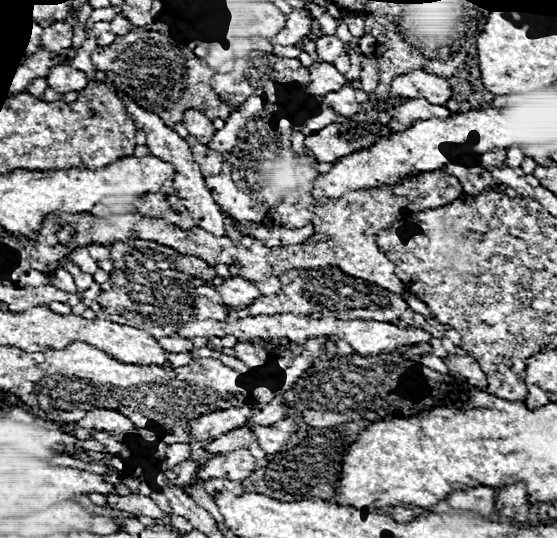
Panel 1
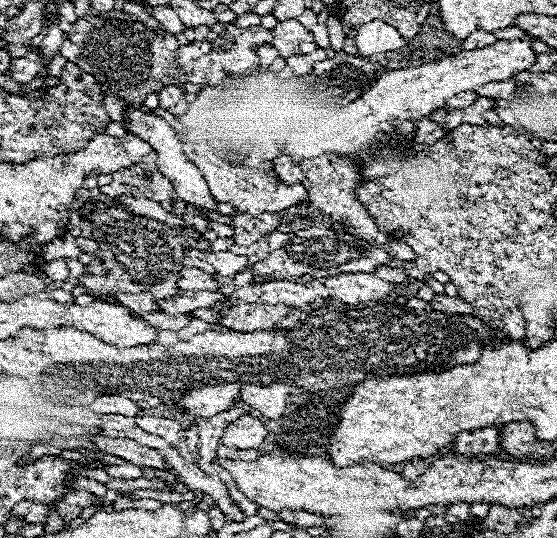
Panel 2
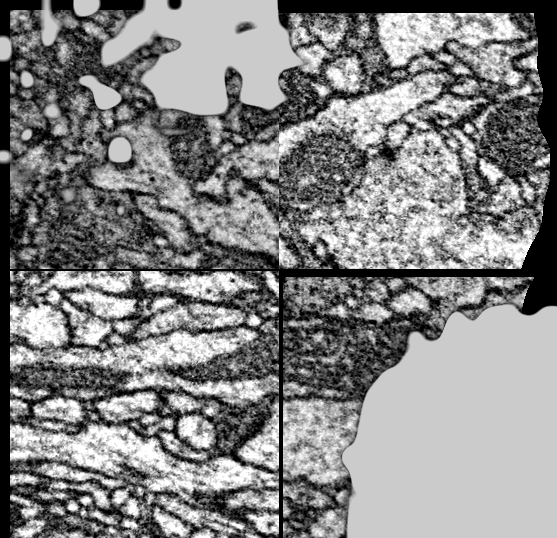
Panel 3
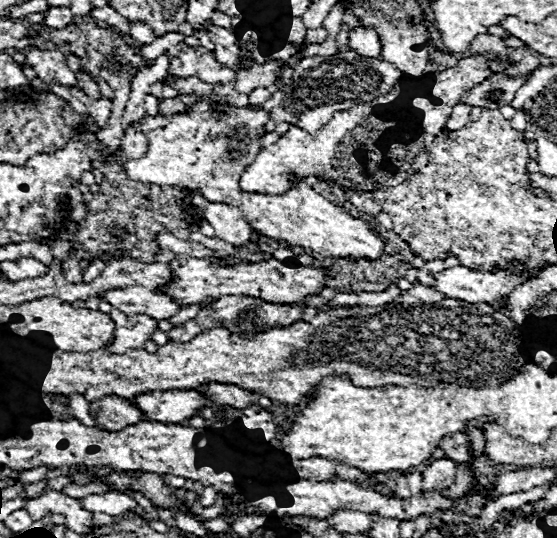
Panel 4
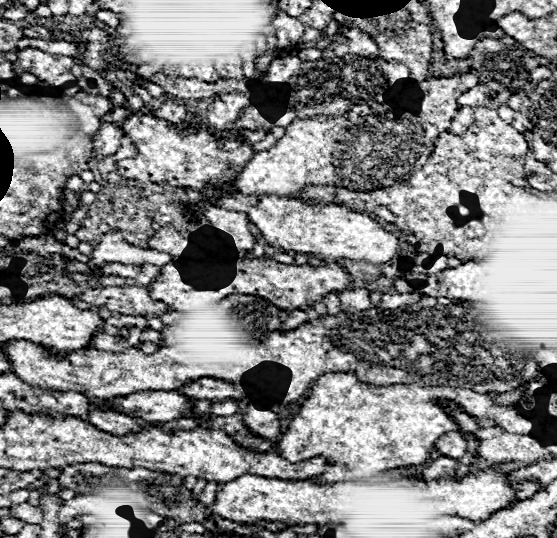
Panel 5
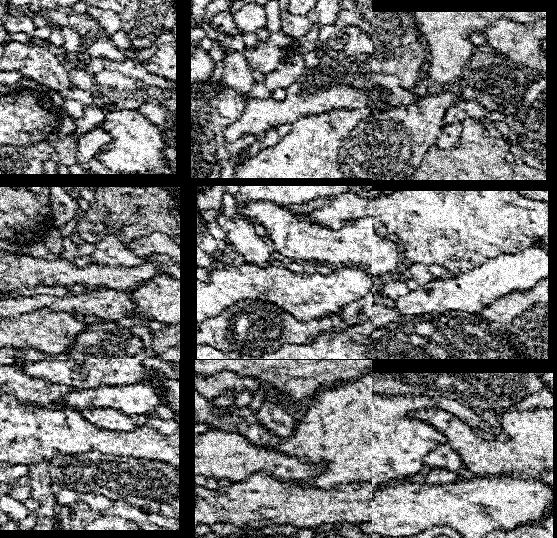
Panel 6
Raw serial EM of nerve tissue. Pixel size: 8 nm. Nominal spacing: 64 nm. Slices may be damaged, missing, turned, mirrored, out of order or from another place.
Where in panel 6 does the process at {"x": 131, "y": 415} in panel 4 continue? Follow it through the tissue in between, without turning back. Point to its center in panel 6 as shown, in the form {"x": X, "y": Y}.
{"x": 112, "y": 420}

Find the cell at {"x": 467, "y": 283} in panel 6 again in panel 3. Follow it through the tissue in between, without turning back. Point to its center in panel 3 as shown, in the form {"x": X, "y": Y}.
{"x": 410, "y": 300}

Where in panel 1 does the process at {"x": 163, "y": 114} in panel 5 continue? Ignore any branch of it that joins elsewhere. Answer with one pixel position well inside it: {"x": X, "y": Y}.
{"x": 200, "y": 126}

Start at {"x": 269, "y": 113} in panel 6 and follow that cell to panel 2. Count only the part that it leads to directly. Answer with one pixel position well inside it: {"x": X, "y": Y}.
{"x": 336, "y": 83}

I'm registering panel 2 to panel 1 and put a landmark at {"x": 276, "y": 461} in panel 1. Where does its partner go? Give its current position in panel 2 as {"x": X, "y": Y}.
{"x": 285, "y": 425}

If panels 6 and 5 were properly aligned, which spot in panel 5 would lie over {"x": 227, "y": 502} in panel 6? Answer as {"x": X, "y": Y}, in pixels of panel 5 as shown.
{"x": 219, "y": 501}

